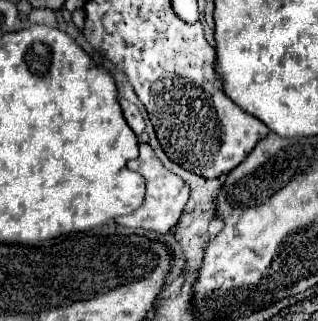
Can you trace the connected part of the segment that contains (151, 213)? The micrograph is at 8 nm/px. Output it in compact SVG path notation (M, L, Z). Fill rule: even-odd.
M147 143L139 145L139 157L129 161L127 167L145 177L147 195L145 195L143 205L137 211L133 211L131 215L125 215L125 217L117 217L116 222L123 227L129 227L129 229L143 229L143 231L151 231L155 235L167 235L177 225L177 221L183 213L183 207L187 205L189 187L181 181L181 177L173 175L169 169L163 167L163 163L155 157L153 149Z

